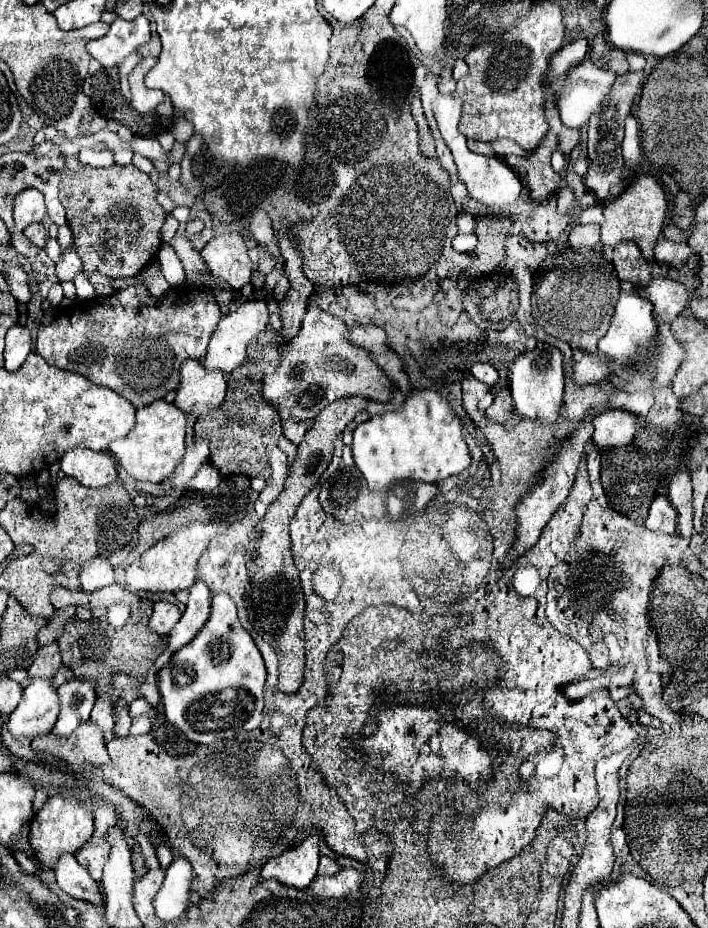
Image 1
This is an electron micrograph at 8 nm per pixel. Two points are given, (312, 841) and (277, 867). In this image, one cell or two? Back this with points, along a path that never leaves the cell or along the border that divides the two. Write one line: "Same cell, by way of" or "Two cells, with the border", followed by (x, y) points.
Same cell, by way of (301, 878)

